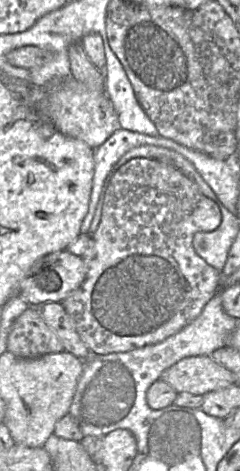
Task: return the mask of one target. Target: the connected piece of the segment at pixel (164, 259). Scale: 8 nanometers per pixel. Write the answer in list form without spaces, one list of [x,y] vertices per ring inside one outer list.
[[[134,158],[120,167],[111,177],[105,193],[102,216],[97,231],[92,234],[90,250],[83,256],[86,277],[80,287],[66,297],[61,303],[74,322],[75,328],[90,352],[110,354],[127,352],[146,345],[155,344],[176,334],[202,312],[206,304],[221,288],[222,273],[201,258],[193,247],[193,237],[197,232],[214,231],[221,223],[221,211],[218,205],[201,193],[198,186],[177,168],[154,159]]]

